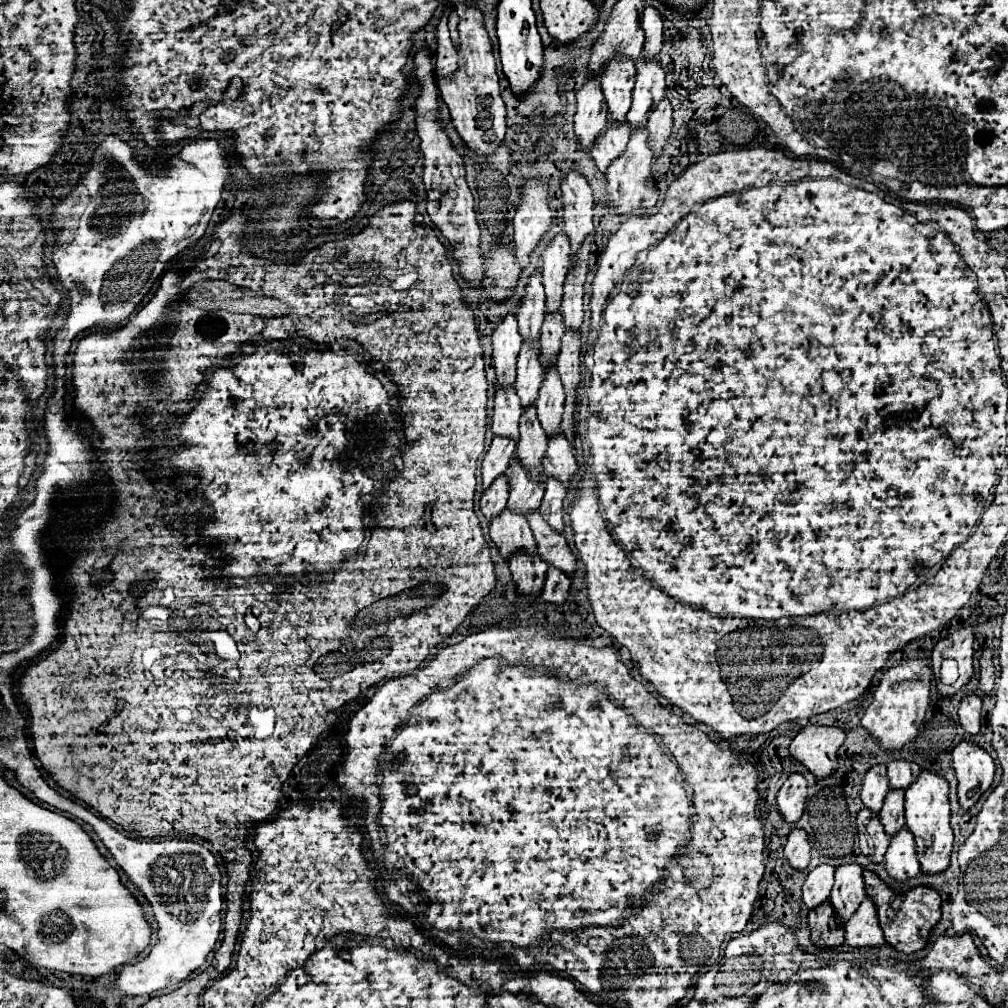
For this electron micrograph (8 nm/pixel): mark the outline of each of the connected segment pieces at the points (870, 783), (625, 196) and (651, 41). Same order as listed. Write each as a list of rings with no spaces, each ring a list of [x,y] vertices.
[[[873,765],[867,771],[863,779],[863,789],[861,789],[861,799],[865,807],[869,807],[873,813],[879,813],[887,791],[889,791],[889,779],[887,779],[885,765]]]
[[[639,127],[631,131],[631,139],[625,147],[625,153],[613,159],[613,163],[607,169],[607,181],[609,181],[609,205],[615,207],[615,213],[641,213],[639,209],[651,209],[657,203],[657,193],[651,193],[643,183],[651,177],[651,163],[653,163],[653,151],[649,147],[649,131],[647,127]]]
[[[647,5],[643,11],[643,31],[645,31],[645,47],[649,51],[661,51],[663,45],[663,17],[661,11],[653,5]]]

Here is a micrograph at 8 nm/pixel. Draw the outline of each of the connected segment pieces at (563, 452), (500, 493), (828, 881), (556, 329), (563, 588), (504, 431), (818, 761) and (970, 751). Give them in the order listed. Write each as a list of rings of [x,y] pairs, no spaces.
[[[563,433],[547,437],[547,451],[543,455],[543,471],[555,479],[567,483],[573,473],[577,473],[577,461],[571,449],[571,443]]]
[[[499,475],[489,489],[483,491],[481,499],[479,499],[479,507],[481,507],[481,513],[491,519],[493,515],[499,515],[505,505],[507,505],[507,493],[509,493],[509,487],[507,487],[507,481],[505,481],[505,475]]]
[[[817,865],[813,871],[809,871],[803,883],[803,901],[809,909],[817,907],[829,897],[829,891],[833,889],[833,873],[833,865]]]
[[[553,311],[545,313],[545,321],[541,327],[541,363],[549,363],[549,359],[555,359],[561,349],[561,337],[565,333],[563,325],[563,313]]]
[[[549,567],[547,577],[545,577],[545,587],[543,587],[543,599],[549,603],[563,603],[567,599],[567,589],[569,589],[569,575],[557,567]]]
[[[497,385],[495,391],[495,407],[493,407],[493,421],[491,431],[495,435],[505,435],[517,439],[517,423],[521,417],[521,401],[517,399],[515,385],[501,387]]]
[[[807,725],[791,741],[791,755],[801,761],[813,775],[827,777],[837,769],[837,751],[845,731],[827,725]]]
[[[963,739],[953,749],[953,769],[959,781],[959,803],[961,809],[967,811],[993,783],[995,763],[983,747],[971,739]]]

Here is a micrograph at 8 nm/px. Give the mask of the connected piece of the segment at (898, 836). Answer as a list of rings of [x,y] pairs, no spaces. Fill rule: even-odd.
[[[907,827],[891,835],[889,849],[885,853],[885,867],[889,875],[897,881],[911,879],[921,871],[915,853],[915,839]]]

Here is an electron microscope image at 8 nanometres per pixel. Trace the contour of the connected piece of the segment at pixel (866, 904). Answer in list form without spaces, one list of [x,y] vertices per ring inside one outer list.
[[[869,895],[861,901],[859,909],[845,923],[845,943],[851,947],[869,947],[885,943],[877,919],[877,907]]]

